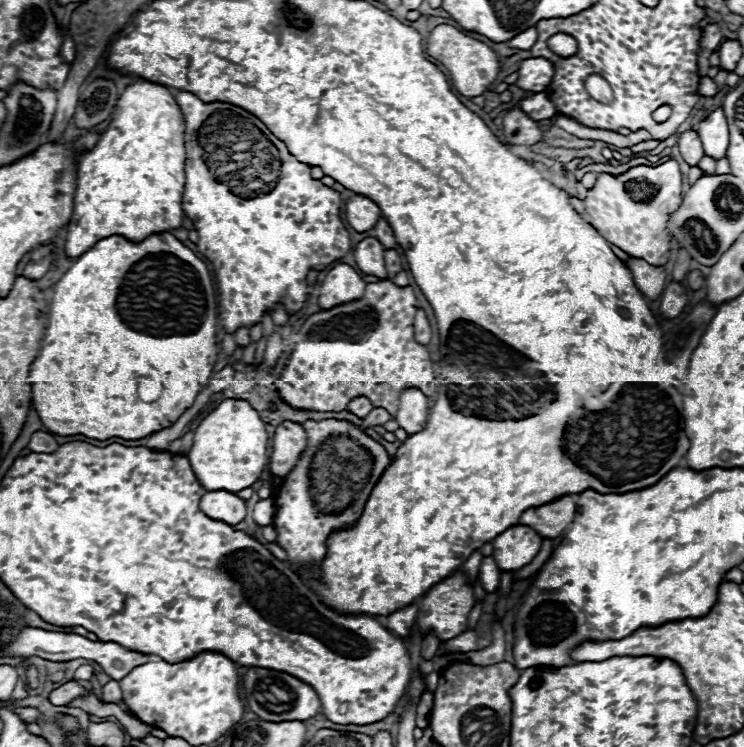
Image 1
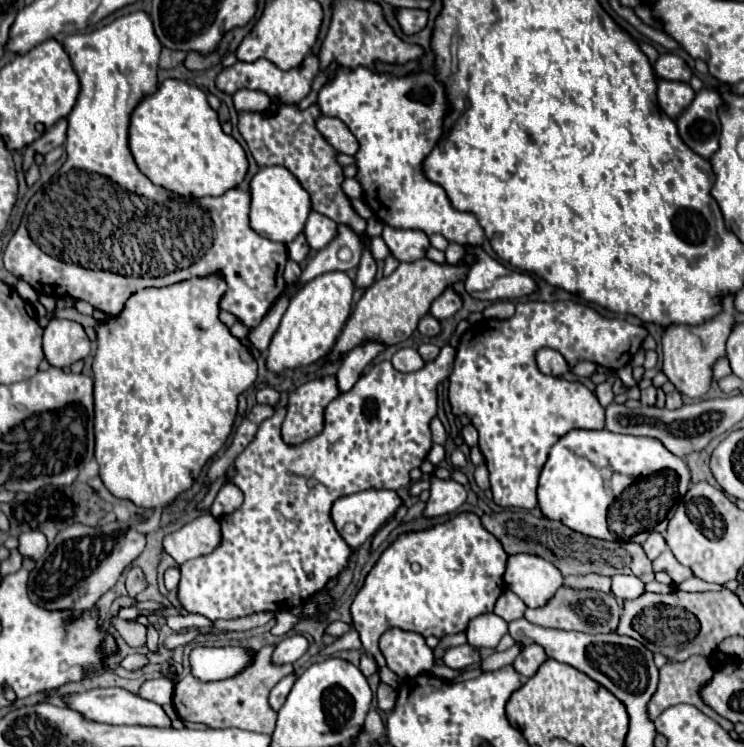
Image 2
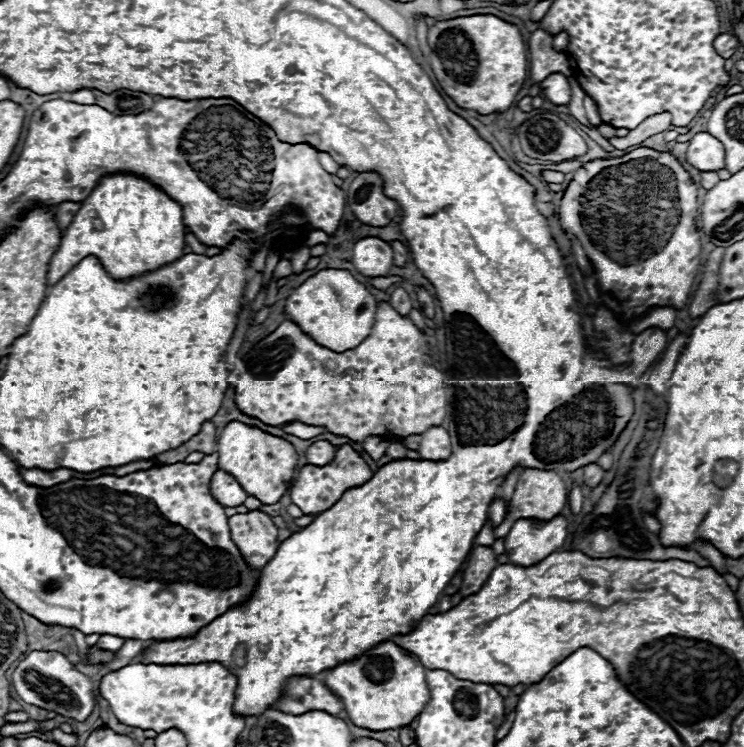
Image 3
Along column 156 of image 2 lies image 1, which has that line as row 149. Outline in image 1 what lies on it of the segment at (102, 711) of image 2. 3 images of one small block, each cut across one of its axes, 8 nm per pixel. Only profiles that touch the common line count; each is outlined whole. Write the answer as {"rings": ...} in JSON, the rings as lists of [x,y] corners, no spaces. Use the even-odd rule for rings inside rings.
{"rings":[[[716,108],[698,124],[698,134],[704,146],[704,152],[712,158],[726,156],[728,150],[728,122],[722,108]]]}

